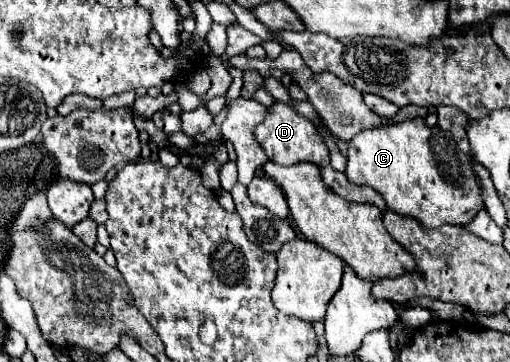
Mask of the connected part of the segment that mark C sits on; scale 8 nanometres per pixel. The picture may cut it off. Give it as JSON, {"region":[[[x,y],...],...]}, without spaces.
{"region":[[[411,118],[401,124],[379,126],[357,134],[349,140],[345,174],[351,184],[371,186],[379,192],[391,212],[415,218],[425,228],[443,224],[465,228],[477,212],[485,208],[481,198],[483,184],[473,172],[471,158],[457,148],[451,132],[437,126],[429,128],[423,118]]]}

